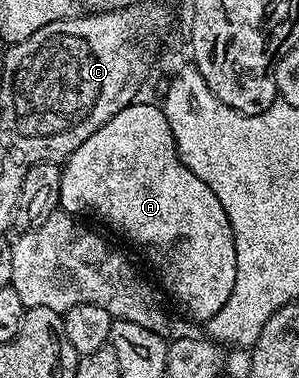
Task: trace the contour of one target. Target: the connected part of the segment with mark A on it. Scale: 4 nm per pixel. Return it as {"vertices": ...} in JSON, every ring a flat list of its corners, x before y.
{"vertices":[[134,102,128,104,111,122,99,126,79,150,75,150,60,165,59,208,71,216,86,218,98,216,113,228,125,232,133,244,141,247,151,267,157,271,161,284,185,307,193,320,208,322,231,298,235,286,237,263,235,262,235,238,219,198,181,160,171,126,164,111,153,104]]}

